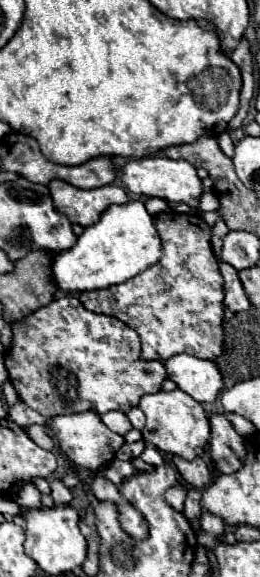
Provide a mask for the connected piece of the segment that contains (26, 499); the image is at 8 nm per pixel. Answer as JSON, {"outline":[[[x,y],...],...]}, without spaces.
{"outline":[[[27,483],[17,495],[17,503],[23,509],[39,509],[41,507],[41,491],[33,483]]]}

